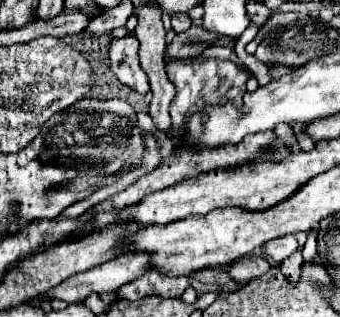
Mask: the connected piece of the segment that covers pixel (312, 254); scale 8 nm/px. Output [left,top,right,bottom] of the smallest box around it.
[302,231,316,263]

